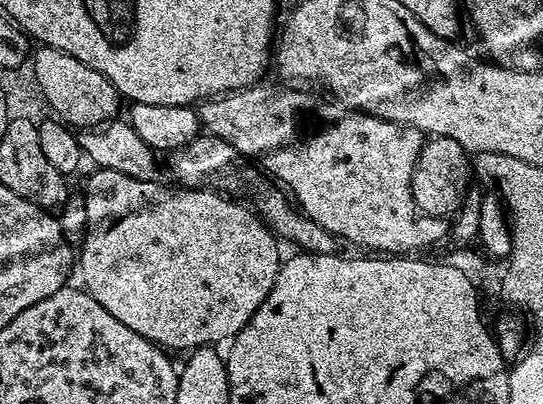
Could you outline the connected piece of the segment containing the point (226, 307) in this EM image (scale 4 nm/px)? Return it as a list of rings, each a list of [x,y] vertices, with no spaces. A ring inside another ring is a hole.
[[[94,168],[89,177],[89,186],[83,190],[83,196],[87,203],[87,219],[89,231],[85,234],[84,241],[79,246],[79,265],[81,261],[81,281],[86,293],[89,293],[103,307],[103,311],[111,311],[123,327],[131,327],[135,335],[143,335],[143,339],[152,341],[154,345],[160,345],[166,351],[173,349],[185,349],[192,351],[202,347],[220,346],[220,341],[228,342],[237,336],[255,311],[271,295],[271,287],[275,287],[275,279],[279,275],[283,264],[281,257],[282,246],[272,229],[261,220],[260,216],[248,204],[240,200],[225,196],[224,193],[214,193],[212,189],[186,189],[184,187],[172,187],[161,185],[160,180],[140,181],[131,179],[131,175],[123,175],[119,171]]]

